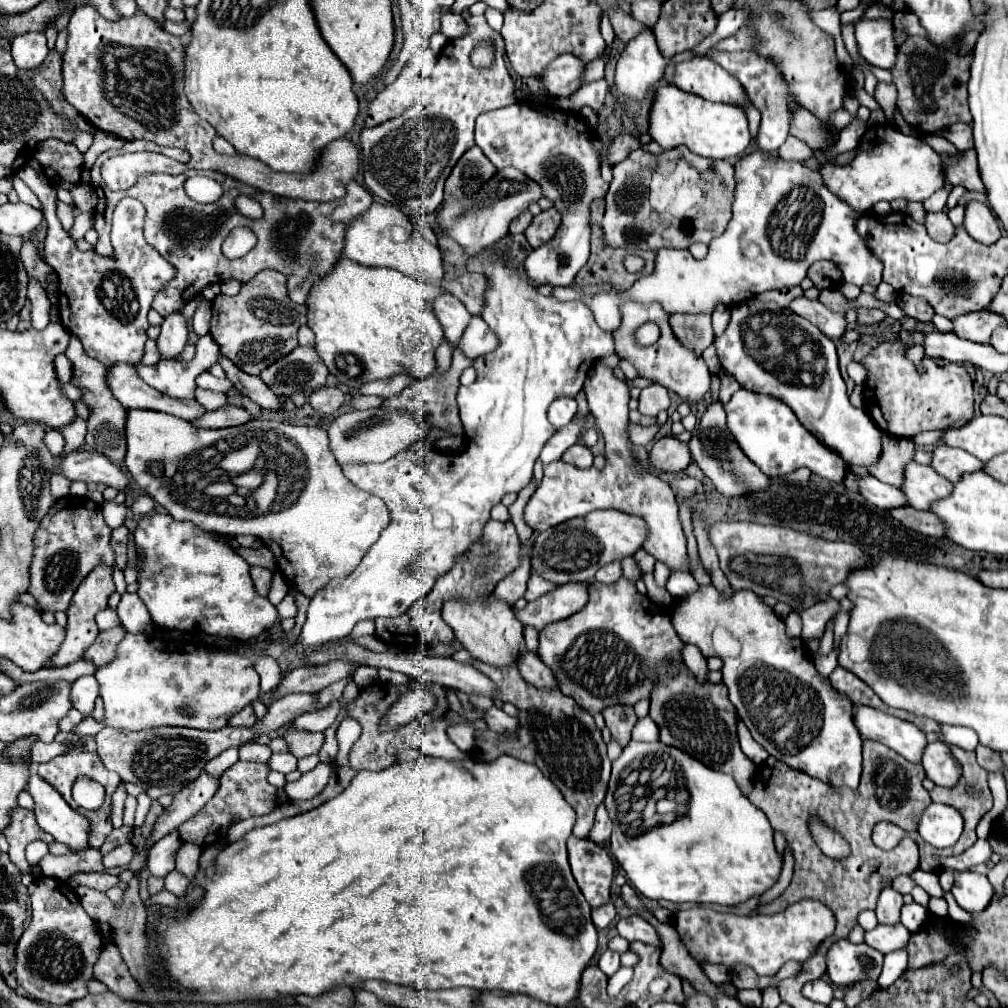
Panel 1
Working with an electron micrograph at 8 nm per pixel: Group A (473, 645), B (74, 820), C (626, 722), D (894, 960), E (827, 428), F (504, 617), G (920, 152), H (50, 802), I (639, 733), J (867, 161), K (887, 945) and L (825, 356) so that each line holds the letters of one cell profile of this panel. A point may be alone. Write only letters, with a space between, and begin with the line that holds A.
A F
B H
C
D
E L
G J
I
K

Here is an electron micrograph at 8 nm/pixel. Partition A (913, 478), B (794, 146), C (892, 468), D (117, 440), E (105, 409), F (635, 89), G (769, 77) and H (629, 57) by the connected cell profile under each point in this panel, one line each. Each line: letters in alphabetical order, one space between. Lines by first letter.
A
B
C
D E
F H
G

